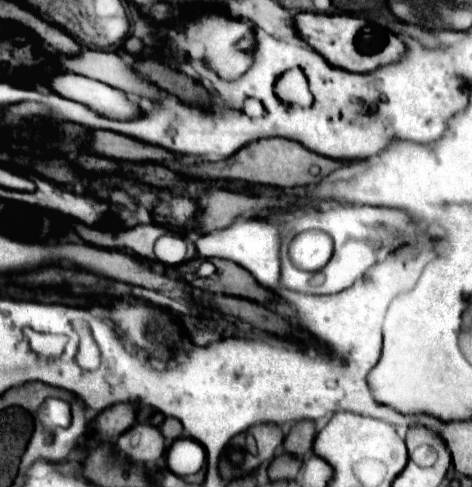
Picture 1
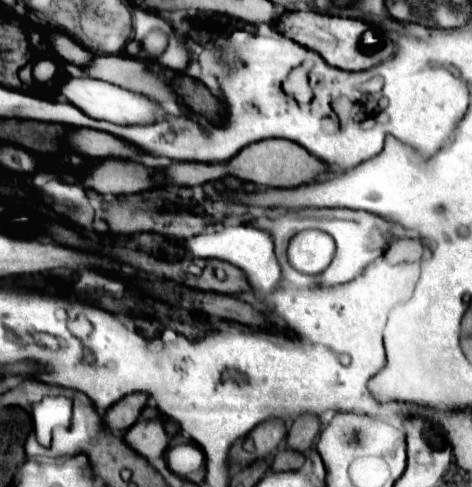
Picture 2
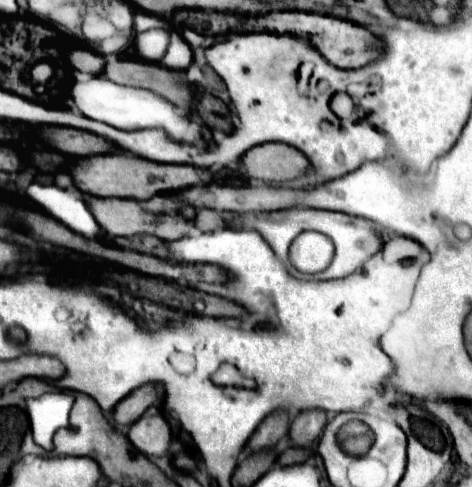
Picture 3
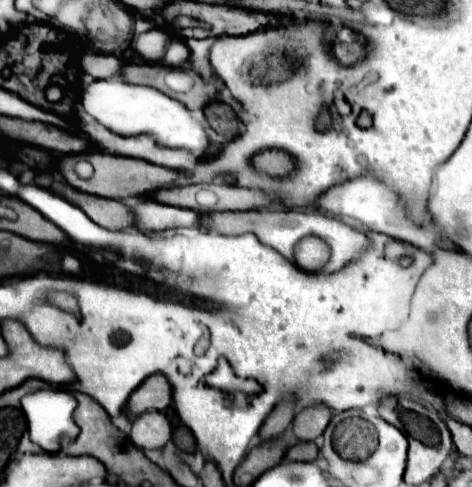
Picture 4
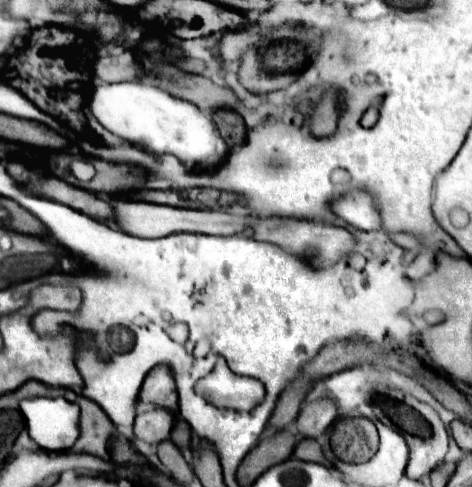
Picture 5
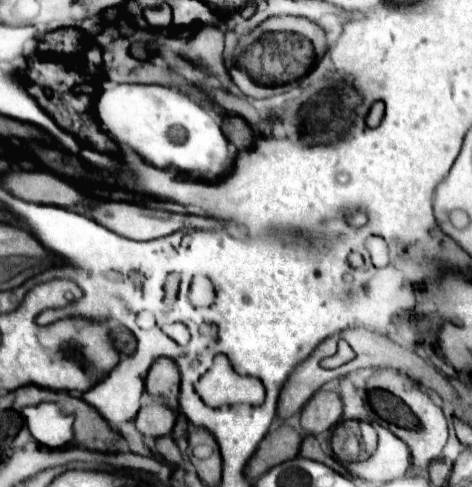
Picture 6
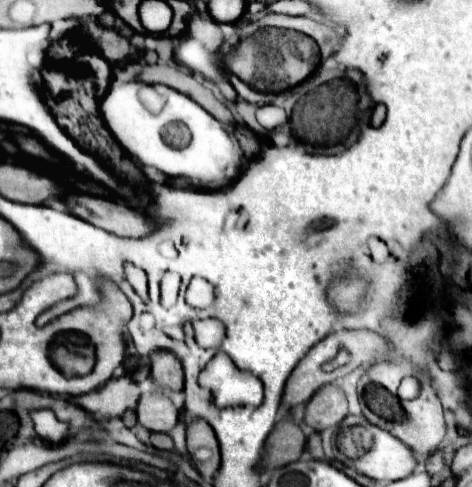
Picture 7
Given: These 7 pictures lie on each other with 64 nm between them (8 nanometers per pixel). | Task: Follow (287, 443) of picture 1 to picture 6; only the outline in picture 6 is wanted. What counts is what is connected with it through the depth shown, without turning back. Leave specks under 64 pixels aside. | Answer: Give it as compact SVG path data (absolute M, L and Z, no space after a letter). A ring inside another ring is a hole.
M322 390L320 394L314 394L308 404L302 408L302 428L310 434L320 434L330 428L334 428L344 414L344 404L338 392L334 390Z

